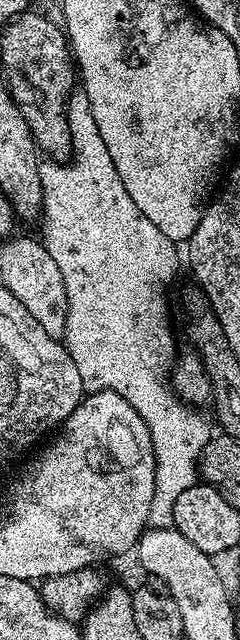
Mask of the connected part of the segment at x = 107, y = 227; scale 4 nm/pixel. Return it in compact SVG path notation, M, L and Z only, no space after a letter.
M74 92L69 95L69 104L65 108L65 115L69 121L69 134L73 138L71 147L71 157L68 160L45 160L39 165L39 180L41 181L41 212L43 217L40 219L41 234L40 241L47 248L51 260L55 260L59 268L59 276L63 276L63 288L65 289L65 300L67 308L65 312L65 336L64 343L71 360L75 360L75 368L79 368L79 376L85 381L86 387L90 391L94 390L114 390L147 424L147 432L151 438L154 456L154 488L153 488L153 507L151 514L154 519L172 519L173 505L175 500L185 491L199 482L199 463L201 454L205 451L205 445L211 441L209 426L205 423L205 418L201 414L196 414L192 405L186 404L178 395L172 394L165 387L163 379L157 375L157 365L165 362L173 354L173 330L169 327L169 302L165 299L165 281L172 278L177 270L177 250L178 247L139 208L135 208L135 200L127 196L127 188L123 188L123 180L119 180L119 172L115 172L115 160L111 160L111 152L107 152L107 144L103 144L103 136L99 136L99 128L95 125L95 116L91 116L91 104L83 92Z

